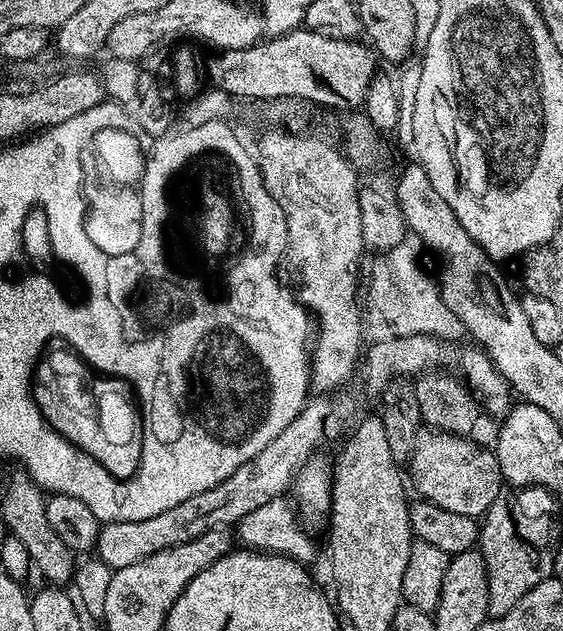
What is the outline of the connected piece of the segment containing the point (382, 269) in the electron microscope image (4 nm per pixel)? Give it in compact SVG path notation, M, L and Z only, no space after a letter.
M407 231L398 244L391 249L377 253L373 257L375 259L370 266L366 302L364 301L364 313L362 316L364 325L363 337L369 343L392 340L394 337L434 336L442 342L465 337L466 330L462 326L462 320L442 300L437 281L433 277L431 279L420 266L418 258L424 251L424 243L418 237L418 234Z

